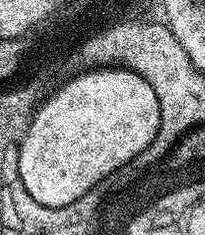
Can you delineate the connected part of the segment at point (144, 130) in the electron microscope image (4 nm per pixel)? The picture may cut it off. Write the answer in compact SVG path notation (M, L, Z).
M110 65L105 69L88 69L85 74L86 79L80 81L74 86L74 89L67 89L64 97L56 105L48 105L43 102L38 111L38 123L34 131L30 131L30 140L28 146L21 147L22 161L19 163L20 181L24 181L24 189L28 189L28 193L32 193L32 197L36 197L36 201L40 201L40 205L48 205L49 207L58 207L72 205L76 202L76 196L81 195L86 187L93 183L94 179L102 179L105 171L112 171L118 163L126 163L129 155L137 152L145 151L147 145L152 143L155 130L160 127L160 104L156 99L156 93L153 92L152 86L148 81L137 74L135 71L127 70L122 65Z

